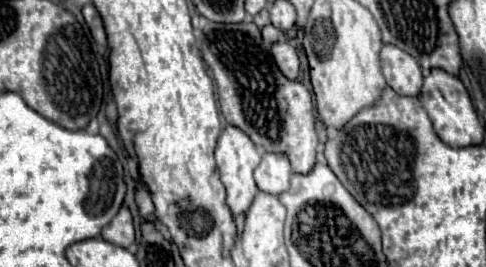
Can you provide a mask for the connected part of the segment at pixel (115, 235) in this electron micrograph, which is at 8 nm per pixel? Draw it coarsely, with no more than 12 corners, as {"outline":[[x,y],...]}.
{"outline":[[127,206],[105,226],[101,238],[129,248],[135,242],[133,216]]}

